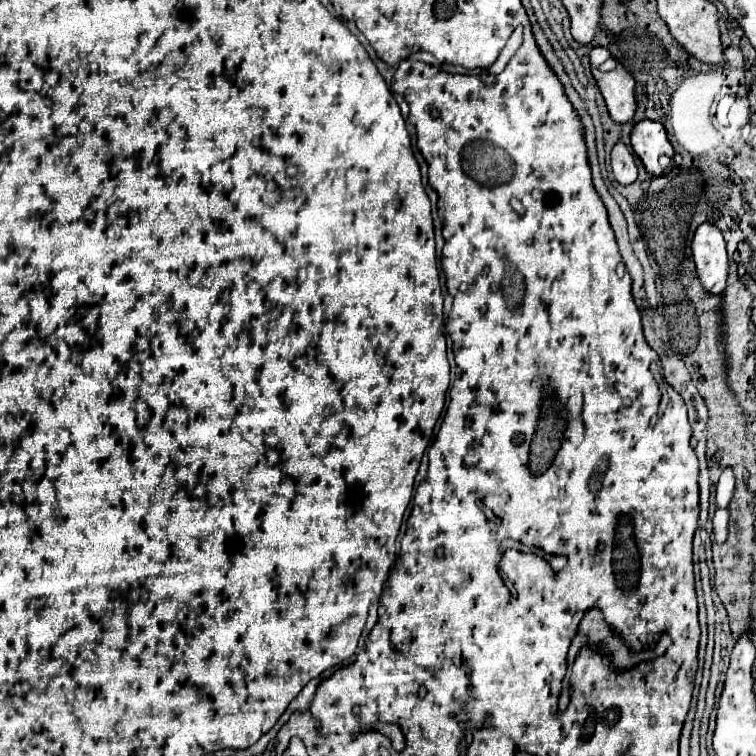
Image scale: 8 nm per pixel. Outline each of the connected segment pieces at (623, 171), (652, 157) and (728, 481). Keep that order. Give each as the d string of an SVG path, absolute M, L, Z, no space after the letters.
M618 143L612 149L612 173L614 173L614 179L622 185L630 185L636 181L638 169L636 169L632 153L628 151L624 143Z
M640 121L640 123L634 125L634 129L630 133L630 139L632 139L634 153L644 163L644 169L654 177L662 175L658 159L662 155L674 157L674 149L668 141L666 129L658 121Z
M726 467L722 471L718 487L716 487L716 505L728 507L732 497L734 497L734 471L732 471L732 467Z

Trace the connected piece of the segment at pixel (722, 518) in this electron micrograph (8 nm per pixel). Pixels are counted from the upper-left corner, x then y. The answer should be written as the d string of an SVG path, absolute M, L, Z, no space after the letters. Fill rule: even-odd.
M716 509L716 513L714 513L714 541L718 541L718 543L726 541L728 521L730 521L728 509Z

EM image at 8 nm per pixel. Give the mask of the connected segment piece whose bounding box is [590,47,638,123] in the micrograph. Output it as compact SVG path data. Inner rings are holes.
M594 47L590 53L592 75L600 87L600 93L606 101L608 113L616 123L628 123L634 117L634 109L638 107L634 97L634 77L624 69L624 65L616 65L612 71L600 71L600 65L610 57L604 47Z

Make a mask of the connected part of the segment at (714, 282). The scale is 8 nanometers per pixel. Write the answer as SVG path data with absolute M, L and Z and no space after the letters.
M702 223L692 239L694 263L698 277L708 293L720 295L728 281L728 251L722 231L712 223Z

